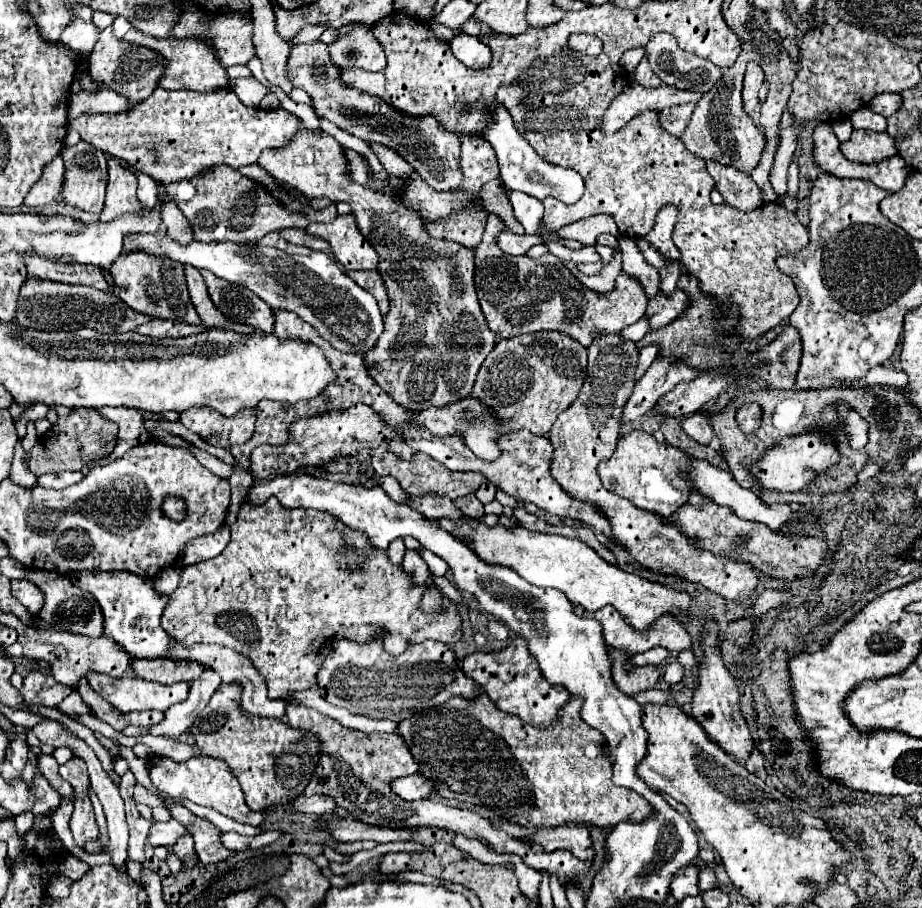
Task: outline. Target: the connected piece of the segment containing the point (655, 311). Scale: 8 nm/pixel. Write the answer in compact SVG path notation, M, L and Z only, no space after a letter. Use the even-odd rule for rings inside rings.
M676 290L672 296L654 296L654 300L648 302L646 314L650 316L650 328L662 328L670 324L676 316L680 316L686 308L688 296L682 290Z

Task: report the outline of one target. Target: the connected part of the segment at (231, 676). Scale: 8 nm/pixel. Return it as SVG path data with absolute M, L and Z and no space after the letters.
M172 642L172 648L170 648L170 658L178 658L178 660L196 660L204 666L210 666L214 668L222 682L238 682L242 686L242 710L248 712L248 714L254 714L254 716L266 716L266 718L278 718L282 720L284 718L284 708L286 708L286 702L284 700L270 700L268 698L268 688L266 688L266 682L262 680L260 672L252 666L252 662L230 650L230 648L224 648L224 646L218 646L218 644L194 644L190 648L178 644L178 642Z

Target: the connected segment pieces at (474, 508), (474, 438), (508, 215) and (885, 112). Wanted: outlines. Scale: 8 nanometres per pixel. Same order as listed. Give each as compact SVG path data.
M474 494L458 498L458 500L454 500L454 504L456 504L466 516L472 516L472 518L478 518L478 520L484 518L484 506L482 506L482 502L480 502Z
M468 396L466 400L460 400L458 404L450 404L446 408L428 408L422 412L415 412L410 423L430 430L434 436L446 436L446 434L462 432L464 444L478 458L494 460L500 456L500 452L498 452L498 436L500 436L498 424L500 424L500 420L494 416L494 412L490 412L490 408L486 408L486 404L482 404L482 400L476 400L474 396Z
M500 178L490 180L490 184L484 184L478 198L480 198L480 206L482 206L486 212L490 212L490 214L494 212L494 214L498 214L498 216L504 220L506 230L516 232L516 234L524 234L522 224L514 218L512 204L510 204L508 196L504 194L504 186L502 186Z
M886 92L882 96L874 96L868 106L870 106L870 110L874 110L874 112L888 118L888 116L896 114L902 108L902 96L896 94L896 92Z

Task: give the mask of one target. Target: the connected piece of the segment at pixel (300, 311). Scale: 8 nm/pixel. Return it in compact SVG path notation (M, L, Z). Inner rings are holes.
M134 234L124 240L124 250L144 250L156 256L170 256L176 262L192 264L194 268L204 268L224 278L252 290L268 306L296 312L304 322L312 324L318 334L328 340L334 348L342 352L362 354L368 352L384 330L382 314L378 302L370 292L360 288L350 276L338 266L338 262L324 252L312 252L310 256L286 254L278 248L268 248L262 244L202 244L192 242L180 246L164 234Z

